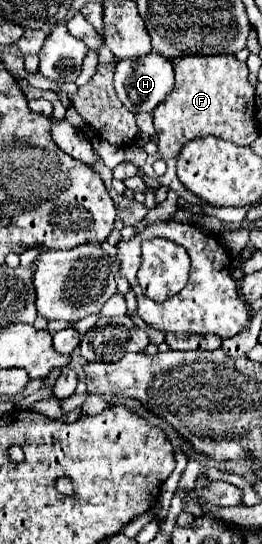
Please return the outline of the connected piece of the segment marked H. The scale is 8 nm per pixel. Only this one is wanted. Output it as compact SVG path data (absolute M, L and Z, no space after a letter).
M148 53L144 57L132 57L116 63L116 73L114 73L114 89L118 99L132 111L132 113L142 113L142 111L152 111L164 97L172 91L174 85L174 71L172 63L164 59L160 53Z

